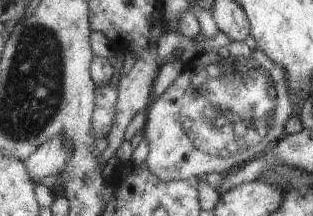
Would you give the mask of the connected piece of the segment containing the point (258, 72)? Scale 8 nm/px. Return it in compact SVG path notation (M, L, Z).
M231 41L222 48L212 48L212 50L195 55L183 64L182 71L176 79L158 97L154 97L154 101L148 105L148 111L145 112L143 136L148 141L148 154L144 161L147 172L161 182L178 181L204 176L207 173L221 173L225 169L235 168L258 157L260 152L271 148L272 145L278 143L278 140L282 140L284 124L292 115L293 105L289 104L289 89L285 84L285 78L286 72L282 70L282 66L274 64L274 60L270 60L262 50L248 48L244 41Z

